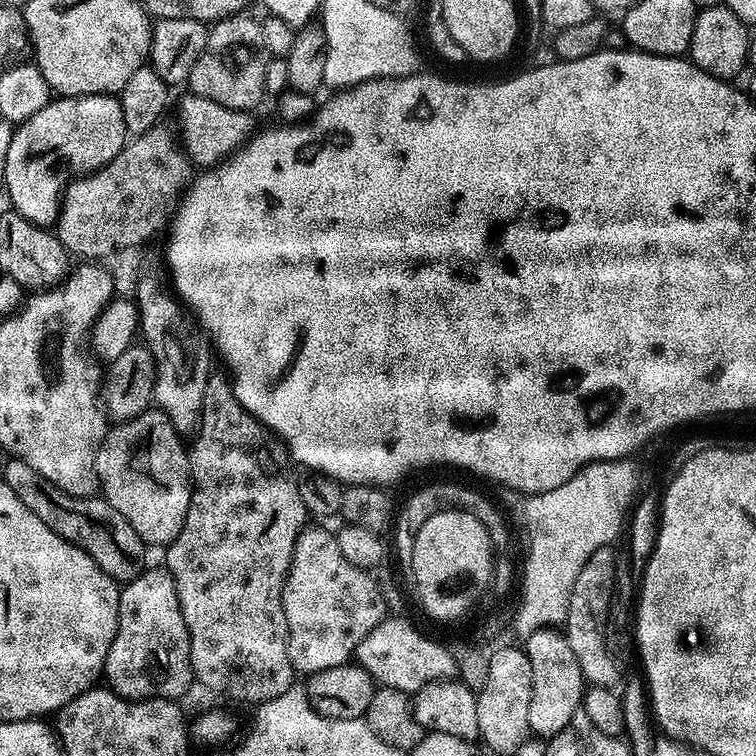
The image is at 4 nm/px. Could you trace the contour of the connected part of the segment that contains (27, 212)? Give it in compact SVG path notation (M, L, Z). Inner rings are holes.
M115 95L49 99L38 114L15 125L6 150L4 188L11 207L31 224L55 225L62 193L73 180L105 168L124 148L122 106Z

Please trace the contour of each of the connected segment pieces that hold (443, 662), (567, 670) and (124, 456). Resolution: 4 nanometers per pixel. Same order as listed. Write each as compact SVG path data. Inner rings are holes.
M389 615L360 646L358 663L372 675L377 685L397 688L415 694L428 684L448 682L456 676L456 663L451 651L436 640L423 636L408 620Z
M541 630L527 637L526 651L532 667L531 735L536 738L551 738L571 722L576 712L581 711L586 691L582 666L578 666L578 658L574 658L574 650L570 650L567 635L556 630Z
M149 407L148 411L138 414L133 420L126 420L109 427L98 450L96 473L100 478L99 491L103 499L108 501L144 540L145 545L161 544L167 546L178 538L178 530L182 530L182 522L186 522L186 510L190 510L192 497L192 462L189 449L183 444L182 433L174 426L167 413L159 407Z

